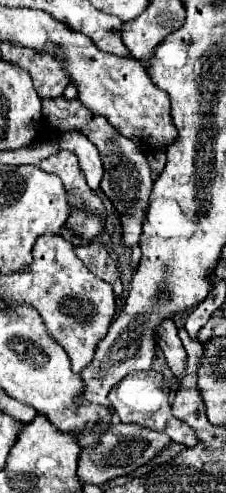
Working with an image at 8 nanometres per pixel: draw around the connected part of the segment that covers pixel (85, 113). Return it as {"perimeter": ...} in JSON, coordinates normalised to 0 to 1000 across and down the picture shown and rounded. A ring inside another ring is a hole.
{"perimeter":[[[283,195],[265,199],[204,199],[186,203],[186,231],[221,247],[230,260],[248,264],[345,264],[398,288],[434,300],[460,333],[460,357],[442,369],[451,389],[496,406],[531,434],[531,450],[549,462],[549,495],[593,499],[611,495],[619,471],[628,471],[628,450],[646,438],[646,418],[655,418],[655,398],[673,385],[673,361],[664,361],[664,337],[646,325],[646,312],[558,276],[540,276],[460,235],[398,227],[345,199],[292,203]]]}

